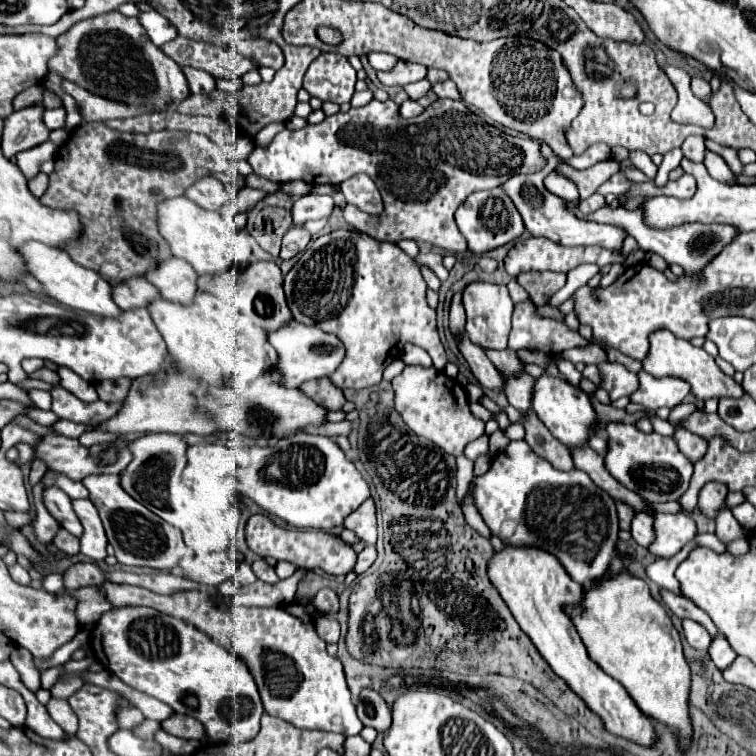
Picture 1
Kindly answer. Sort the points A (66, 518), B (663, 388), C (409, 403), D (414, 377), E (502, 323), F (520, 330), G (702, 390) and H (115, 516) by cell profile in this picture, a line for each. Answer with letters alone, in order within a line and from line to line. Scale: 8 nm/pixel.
A
B
C D
E
F
G
H

